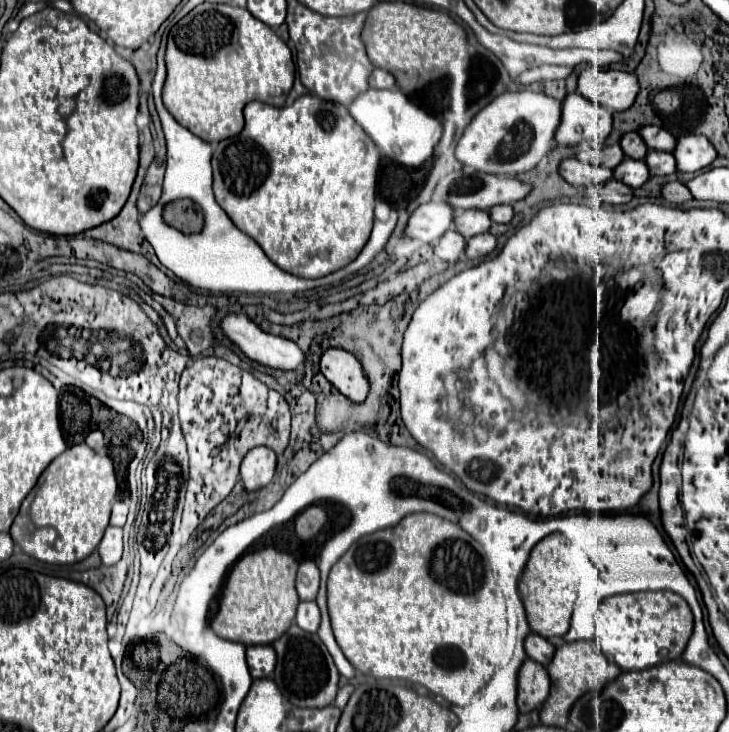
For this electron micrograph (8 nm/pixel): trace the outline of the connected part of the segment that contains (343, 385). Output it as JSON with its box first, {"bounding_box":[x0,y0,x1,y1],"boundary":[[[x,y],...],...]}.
{"bounding_box":[320,348,370,402],"boundary":[[[330,348],[322,354],[320,360],[322,374],[350,400],[364,402],[366,394],[370,392],[370,380],[362,370],[358,358],[346,350]]]}

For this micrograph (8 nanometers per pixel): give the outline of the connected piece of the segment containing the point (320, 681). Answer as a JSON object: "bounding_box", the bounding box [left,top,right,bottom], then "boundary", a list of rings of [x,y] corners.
{"bounding_box":[272,624,338,708],"boundary":[[[292,624],[290,630],[272,646],[278,654],[278,664],[272,680],[278,684],[286,700],[302,708],[324,708],[334,702],[338,692],[338,670],[318,634],[304,632],[296,624]]]}

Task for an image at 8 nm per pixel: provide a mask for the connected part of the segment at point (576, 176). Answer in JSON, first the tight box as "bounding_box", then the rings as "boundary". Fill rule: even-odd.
{"bounding_box":[560,158,614,188],"boundary":[[[568,158],[560,166],[562,178],[572,184],[574,188],[588,188],[588,186],[604,186],[606,182],[614,180],[614,172],[610,168],[584,164],[576,158]]]}

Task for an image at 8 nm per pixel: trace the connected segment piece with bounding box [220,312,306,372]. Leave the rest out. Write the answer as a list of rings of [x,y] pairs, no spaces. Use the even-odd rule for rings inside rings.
[[[230,312],[228,316],[224,316],[220,328],[222,328],[224,336],[226,336],[234,346],[238,346],[238,350],[240,350],[246,358],[250,358],[250,360],[254,360],[254,362],[258,362],[258,364],[262,364],[262,366],[288,372],[288,370],[296,370],[300,364],[306,362],[306,352],[300,350],[300,346],[298,346],[296,342],[260,330],[246,314]]]

